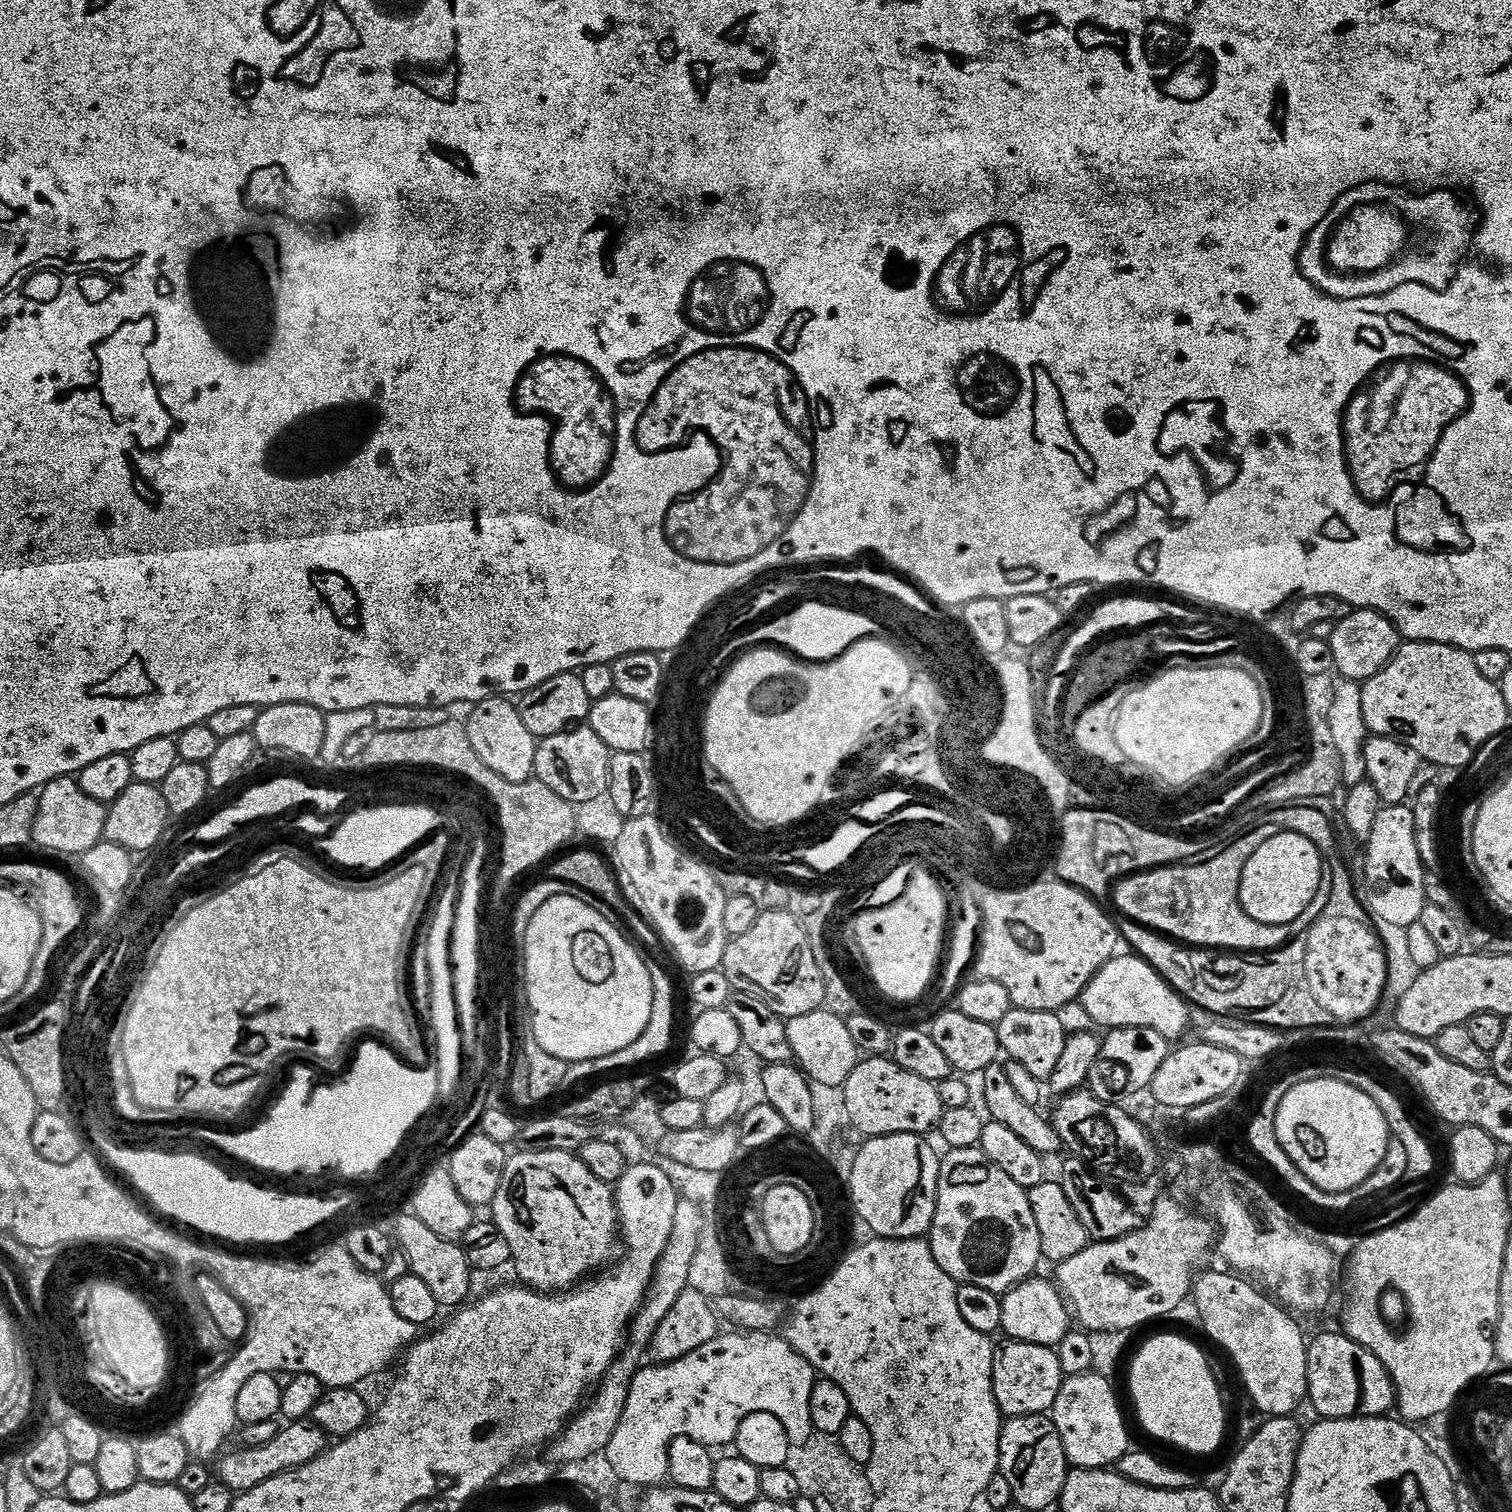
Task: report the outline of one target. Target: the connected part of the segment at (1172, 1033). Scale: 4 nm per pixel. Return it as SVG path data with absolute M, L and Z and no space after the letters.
M1117 954L1106 961L1085 986L1082 1003L1086 1006L1086 1014L1090 1014L1093 1025L1100 1027L1101 1024L1104 1030L1145 1028L1158 1030L1158 1034L1170 1042L1179 1041L1179 1036L1188 1028L1188 1001L1139 956L1127 955Z

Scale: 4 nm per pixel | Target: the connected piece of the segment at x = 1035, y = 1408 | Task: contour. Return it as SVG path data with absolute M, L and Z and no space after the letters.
M1013 1340L997 1347L994 1358L994 1398L1005 1417L1043 1416L1051 1413L1058 1390L1066 1379L1056 1348Z

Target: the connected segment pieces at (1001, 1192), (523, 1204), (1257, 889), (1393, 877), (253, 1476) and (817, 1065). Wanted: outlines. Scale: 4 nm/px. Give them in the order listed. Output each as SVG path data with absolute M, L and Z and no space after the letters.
M979 1147L954 1148L943 1153L930 1243L938 1266L942 1266L957 1285L982 1286L982 1290L997 1294L1009 1292L1023 1280L1033 1279L1037 1275L1036 1267L1042 1264L1042 1238L1038 1238L1038 1222L1034 1222L1027 1191L1003 1170L998 1170Z
M520 1150L516 1154L508 1157L508 1165L502 1174L502 1186L498 1186L498 1194L490 1206L491 1219L510 1246L511 1263L516 1266L521 1285L545 1294L566 1292L597 1270L613 1263L616 1244L618 1252L618 1217L613 1189L606 1182L594 1178L579 1155L558 1150Z
M1280 831L1250 854L1240 879L1240 905L1263 924L1294 922L1318 894L1321 871L1322 855L1314 842L1302 834Z
M1407 803L1381 807L1364 848L1366 876L1362 883L1362 900L1375 919L1408 928L1419 924L1426 903L1423 878L1426 867L1419 856L1415 814Z
M311 1419L294 1420L285 1423L280 1432L274 1434L274 1439L266 1442L266 1446L241 1447L240 1452L225 1451L218 1460L218 1480L232 1492L250 1494L254 1486L262 1486L262 1482L275 1480L278 1474L306 1466L306 1462L314 1462L314 1458L318 1458L325 1450L326 1437L320 1427L313 1424Z
M821 1010L788 1020L785 1028L795 1063L808 1080L816 1086L821 1084L824 1088L843 1089L846 1078L850 1078L862 1056L847 1030L845 1017Z

